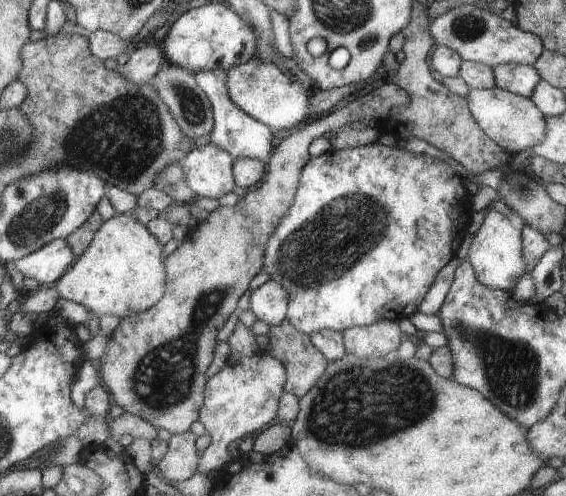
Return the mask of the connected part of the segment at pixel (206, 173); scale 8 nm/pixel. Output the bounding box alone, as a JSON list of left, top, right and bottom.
[180,144,236,199]

